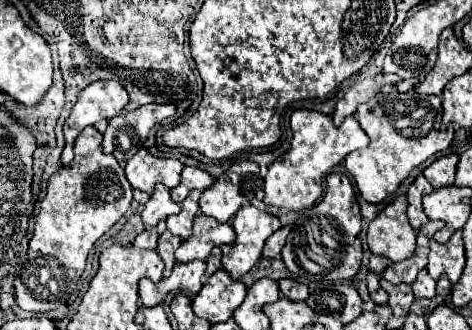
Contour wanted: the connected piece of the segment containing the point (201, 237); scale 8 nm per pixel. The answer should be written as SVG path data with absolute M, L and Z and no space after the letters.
M198 214L194 220L194 232L188 240L180 244L176 250L178 262L190 262L190 260L206 260L210 250L214 246L232 244L236 238L234 228L230 224L220 224L218 220L212 220L210 216Z

